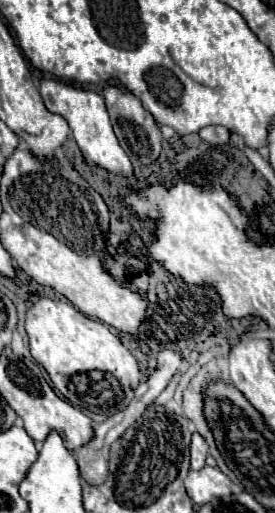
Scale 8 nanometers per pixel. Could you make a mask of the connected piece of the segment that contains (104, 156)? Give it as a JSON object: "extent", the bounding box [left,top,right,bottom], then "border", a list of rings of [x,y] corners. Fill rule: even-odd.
{"extent":[39,77,133,177],"border":[[[41,77],[39,91],[41,91],[45,107],[67,119],[67,123],[73,131],[73,137],[75,137],[77,145],[81,147],[87,163],[99,165],[99,167],[103,167],[111,173],[121,173],[121,175],[127,175],[127,177],[133,173],[131,161],[129,161],[127,153],[119,147],[119,141],[113,133],[103,97],[99,93],[89,91],[89,89],[77,89],[73,85],[67,85],[67,83],[61,83],[61,81],[51,81],[47,77]]]}

